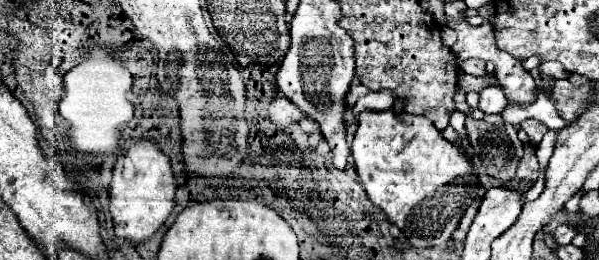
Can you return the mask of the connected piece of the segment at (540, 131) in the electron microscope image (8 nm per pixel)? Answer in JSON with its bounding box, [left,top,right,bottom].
[520,119,548,147]

